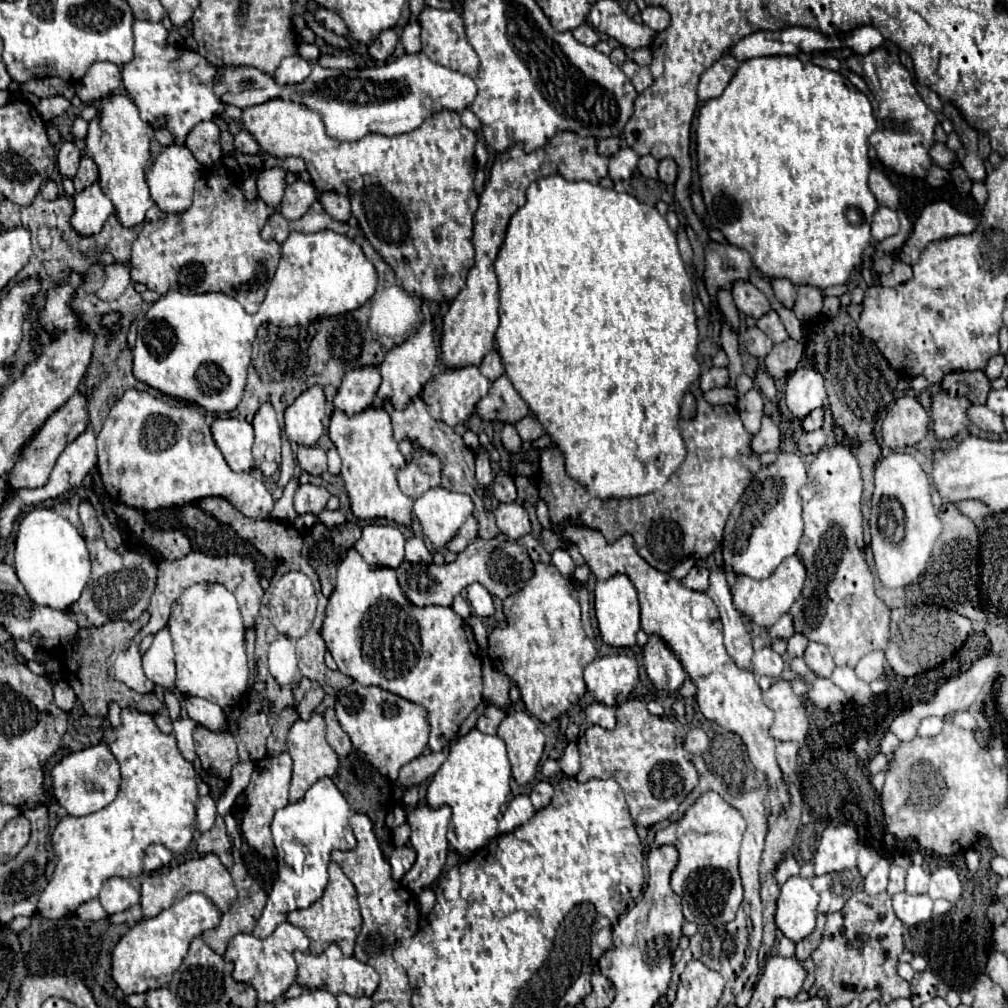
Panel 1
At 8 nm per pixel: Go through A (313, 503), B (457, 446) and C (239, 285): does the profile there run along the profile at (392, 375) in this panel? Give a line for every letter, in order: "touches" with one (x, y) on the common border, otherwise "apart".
A: apart
B: touches (397, 407)
C: apart

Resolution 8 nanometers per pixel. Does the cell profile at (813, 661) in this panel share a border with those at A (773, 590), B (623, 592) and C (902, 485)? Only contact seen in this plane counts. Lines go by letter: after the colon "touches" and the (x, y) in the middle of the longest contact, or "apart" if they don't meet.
A: apart
B: apart
C: apart

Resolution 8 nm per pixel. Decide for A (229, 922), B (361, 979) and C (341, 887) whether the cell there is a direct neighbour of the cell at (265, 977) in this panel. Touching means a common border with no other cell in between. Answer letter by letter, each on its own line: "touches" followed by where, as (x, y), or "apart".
A: touches (233, 937)
B: touches (296, 962)
C: touches (302, 931)

